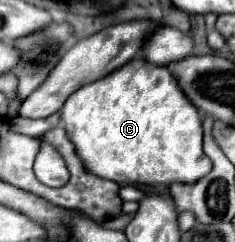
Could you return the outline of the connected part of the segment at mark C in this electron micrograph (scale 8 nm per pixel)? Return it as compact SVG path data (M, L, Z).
M141 58L73 92L61 108L61 126L81 154L85 168L117 184L191 184L211 170L209 158L203 154L197 108L181 92L169 68L153 66Z

